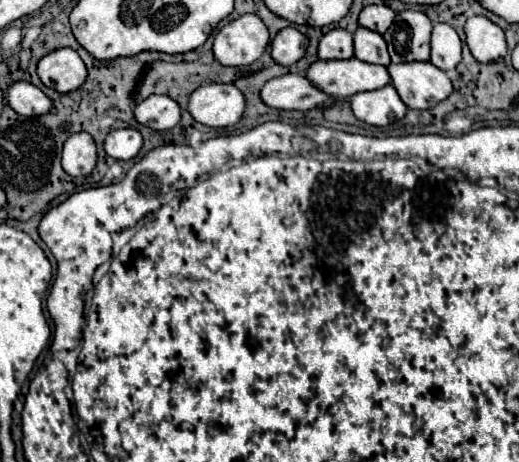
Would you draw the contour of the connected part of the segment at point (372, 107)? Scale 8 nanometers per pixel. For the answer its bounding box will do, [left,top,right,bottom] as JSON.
[351,84,407,126]

